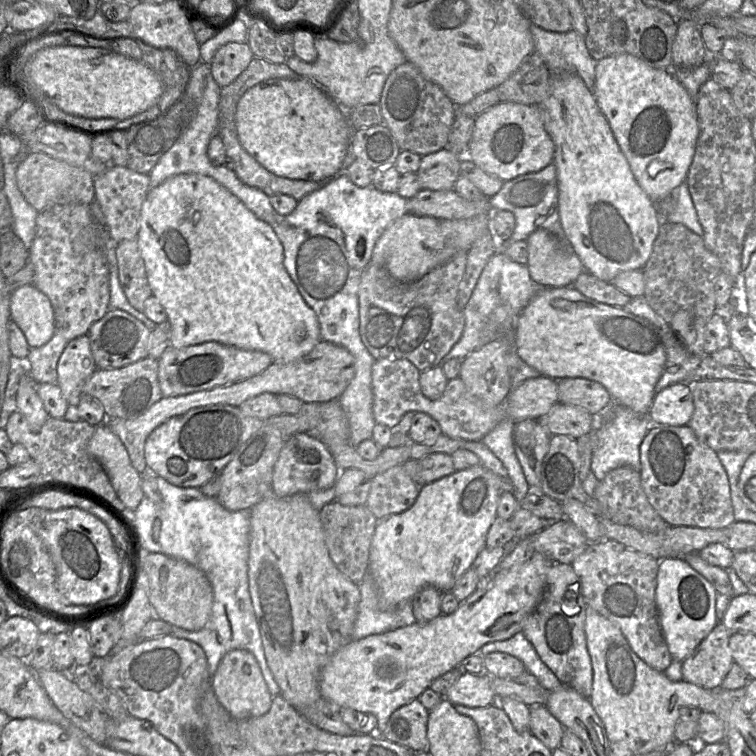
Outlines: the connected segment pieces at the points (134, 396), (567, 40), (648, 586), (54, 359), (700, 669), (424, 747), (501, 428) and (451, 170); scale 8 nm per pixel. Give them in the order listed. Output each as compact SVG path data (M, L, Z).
M149 356L117 369L96 369L83 384L81 394L97 399L105 410L106 419L134 419L163 397L158 369L158 360Z
M536 25L530 31L534 52L543 58L551 75L576 74L593 90L597 61L590 56L583 35L575 30L550 32Z
M612 539L591 543L572 562L586 606L615 623L634 653L651 668L664 672L673 660L660 628L656 606L659 560Z
M56 204L38 213L28 262L35 271L33 285L51 302L54 332L45 345L30 348L25 360L25 372L36 383L55 384L57 364L67 344L79 336L87 335L91 325L110 310L109 268L102 251L102 231L89 205Z
M719 622L709 635L702 640L695 651L682 662L683 681L695 684L706 689L721 689L721 684L734 663L729 647L729 631Z
M415 699L395 710L383 730L378 731L384 739L415 752L429 751L427 723L429 711Z
M504 419L493 430L485 435L481 442L501 461L513 484L513 496L521 506L521 502L528 494L529 485L514 451L512 431L514 422Z
M447 148L422 156L417 171L422 189L452 190L460 176L462 156Z

